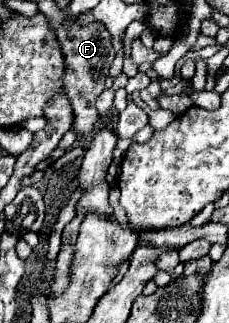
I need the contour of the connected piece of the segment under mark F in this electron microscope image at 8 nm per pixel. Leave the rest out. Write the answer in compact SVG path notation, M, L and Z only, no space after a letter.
M91 23L87 27L71 25L71 27L61 27L57 31L57 39L59 39L63 53L65 53L67 71L63 75L63 83L65 83L71 107L73 107L73 131L77 135L93 133L95 127L101 123L101 115L97 113L95 99L105 89L109 67L115 59L115 51L111 47L109 33L103 23Z

